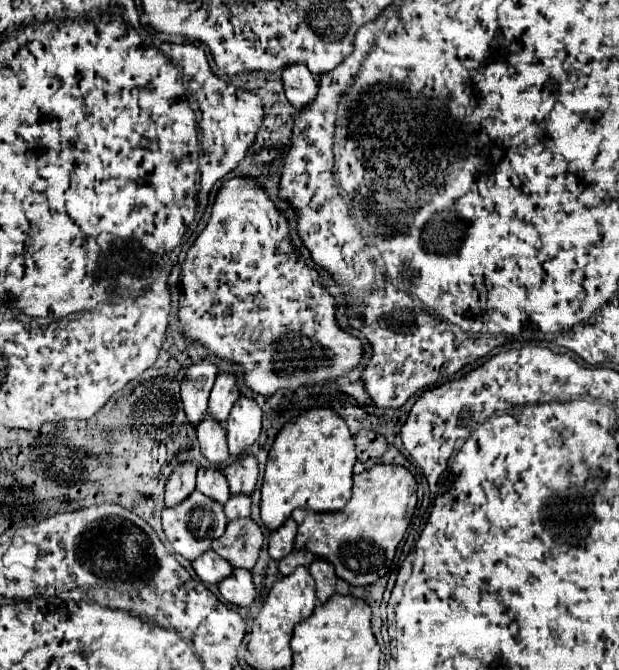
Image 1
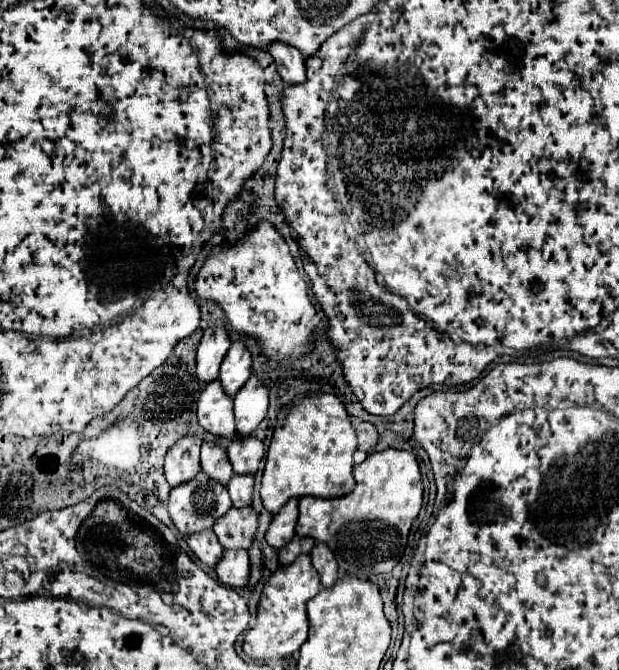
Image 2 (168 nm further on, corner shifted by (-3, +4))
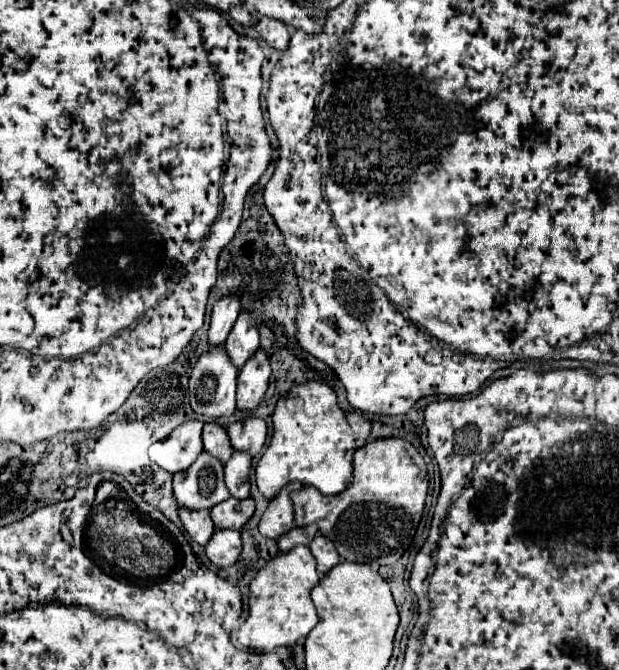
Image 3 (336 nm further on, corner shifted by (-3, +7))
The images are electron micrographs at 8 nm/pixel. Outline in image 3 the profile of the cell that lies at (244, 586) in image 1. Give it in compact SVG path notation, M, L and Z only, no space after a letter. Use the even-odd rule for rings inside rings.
M216 529L206 543L206 557L218 567L230 567L238 561L242 551L240 531L236 529Z

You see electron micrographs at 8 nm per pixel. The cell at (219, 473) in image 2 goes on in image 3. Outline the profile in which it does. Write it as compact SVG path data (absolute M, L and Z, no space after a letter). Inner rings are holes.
M206 421L204 423L202 439L204 439L204 449L208 453L212 453L214 457L218 457L222 463L226 463L230 459L230 455L234 453L226 429L216 421Z

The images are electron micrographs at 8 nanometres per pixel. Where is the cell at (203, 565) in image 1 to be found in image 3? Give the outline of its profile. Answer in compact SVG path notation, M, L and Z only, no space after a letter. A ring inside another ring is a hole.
M178 507L178 515L180 515L180 521L184 523L184 529L190 533L190 537L200 543L200 545L206 545L210 535L214 533L214 523L210 519L210 513L208 509L196 509L196 511L190 511L190 509L182 509Z

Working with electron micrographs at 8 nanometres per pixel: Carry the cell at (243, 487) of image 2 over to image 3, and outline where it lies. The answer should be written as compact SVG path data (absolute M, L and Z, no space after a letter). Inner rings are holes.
M234 451L230 461L224 465L226 469L226 487L230 495L236 499L246 499L250 495L250 467L252 467L252 457L248 453L238 453Z

